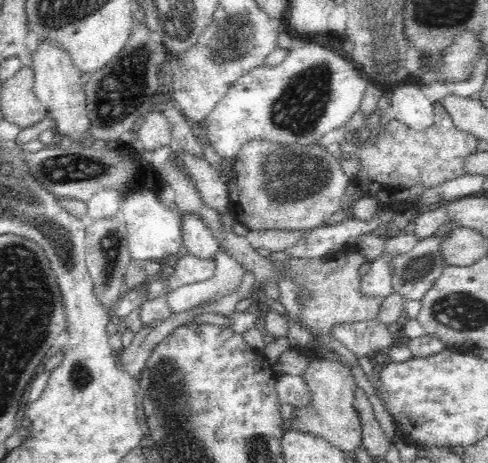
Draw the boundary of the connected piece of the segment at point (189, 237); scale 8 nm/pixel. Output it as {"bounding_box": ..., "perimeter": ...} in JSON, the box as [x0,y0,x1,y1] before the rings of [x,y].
{"bounding_box":[182,214,220,259],"perimeter":[[[193,214],[183,215],[182,246],[184,252],[201,259],[215,258],[220,247],[208,225]]]}

